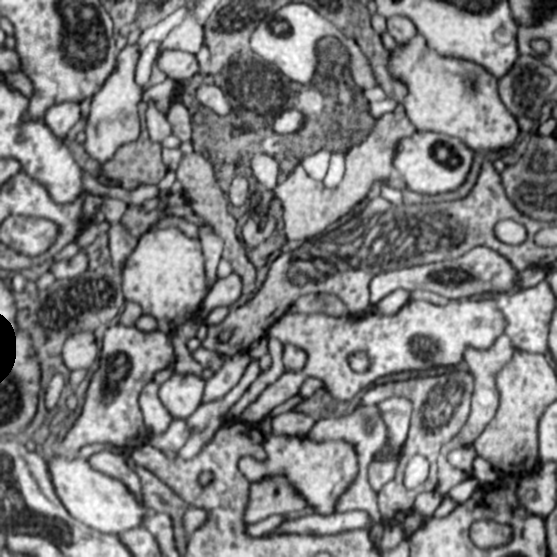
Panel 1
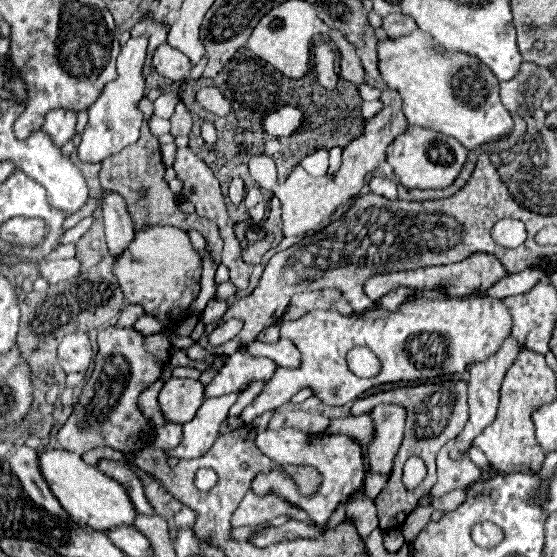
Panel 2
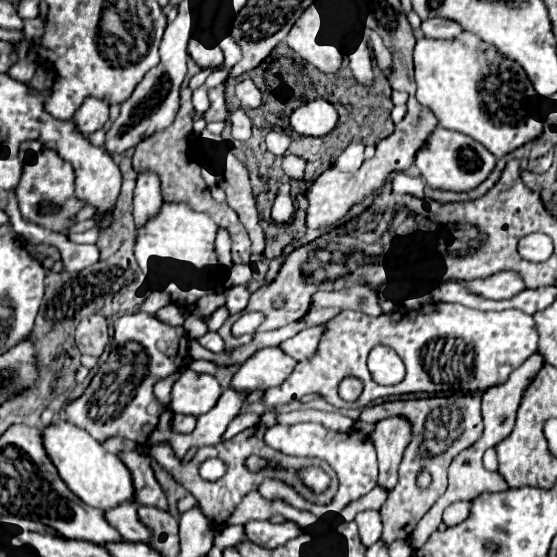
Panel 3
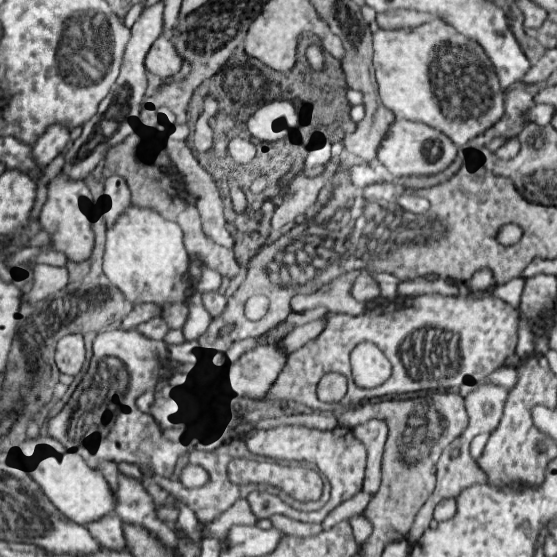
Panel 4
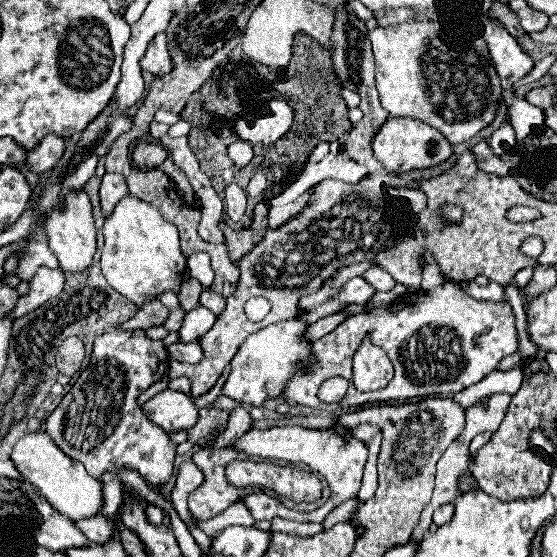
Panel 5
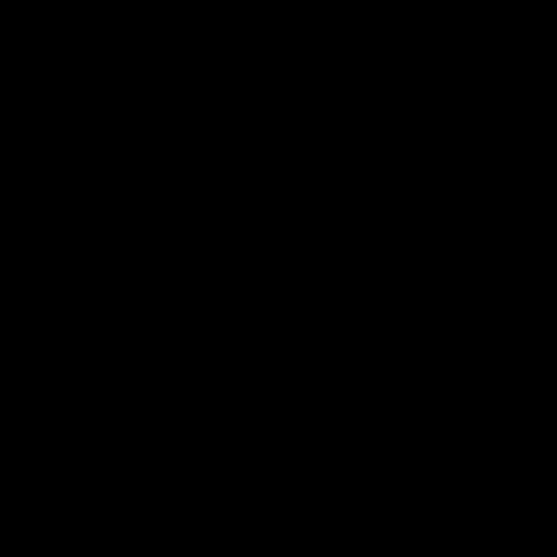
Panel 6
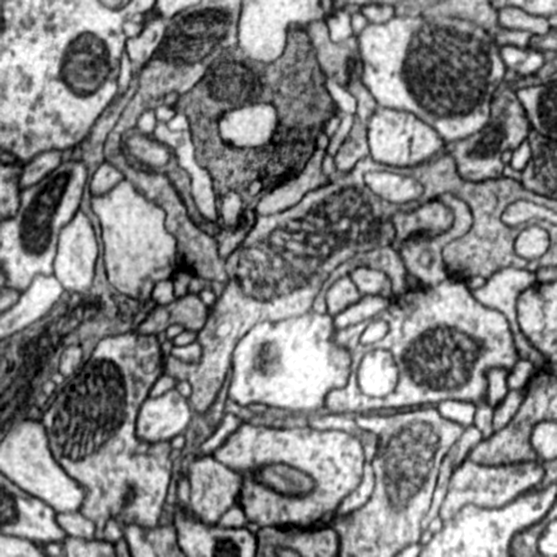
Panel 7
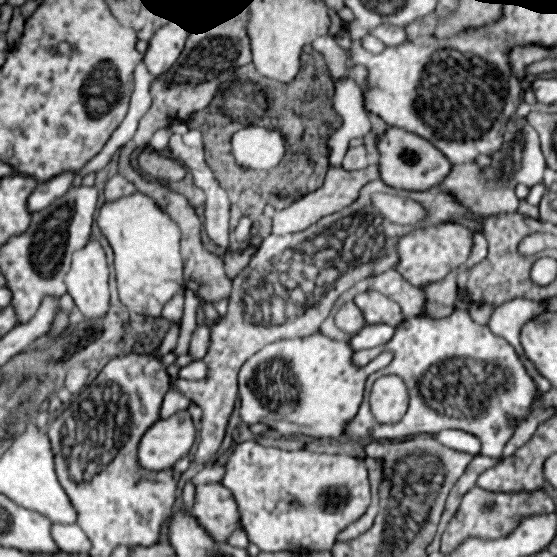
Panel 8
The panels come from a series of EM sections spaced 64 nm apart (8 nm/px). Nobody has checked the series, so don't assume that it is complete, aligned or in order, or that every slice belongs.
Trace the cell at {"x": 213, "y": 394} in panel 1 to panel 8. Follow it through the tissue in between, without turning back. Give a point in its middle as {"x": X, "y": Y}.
{"x": 328, "y": 386}

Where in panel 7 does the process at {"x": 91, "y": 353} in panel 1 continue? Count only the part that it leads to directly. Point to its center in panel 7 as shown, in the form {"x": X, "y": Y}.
{"x": 72, "y": 357}

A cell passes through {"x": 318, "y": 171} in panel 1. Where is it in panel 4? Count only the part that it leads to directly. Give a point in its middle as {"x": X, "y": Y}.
{"x": 319, "y": 156}

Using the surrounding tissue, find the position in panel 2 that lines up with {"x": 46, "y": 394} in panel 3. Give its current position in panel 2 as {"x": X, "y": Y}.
{"x": 30, "y": 415}

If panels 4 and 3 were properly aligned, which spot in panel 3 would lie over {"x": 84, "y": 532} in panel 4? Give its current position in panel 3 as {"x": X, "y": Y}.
{"x": 92, "y": 515}

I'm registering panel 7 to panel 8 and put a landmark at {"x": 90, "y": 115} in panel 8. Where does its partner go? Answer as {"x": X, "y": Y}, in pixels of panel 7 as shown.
{"x": 74, "y": 98}

